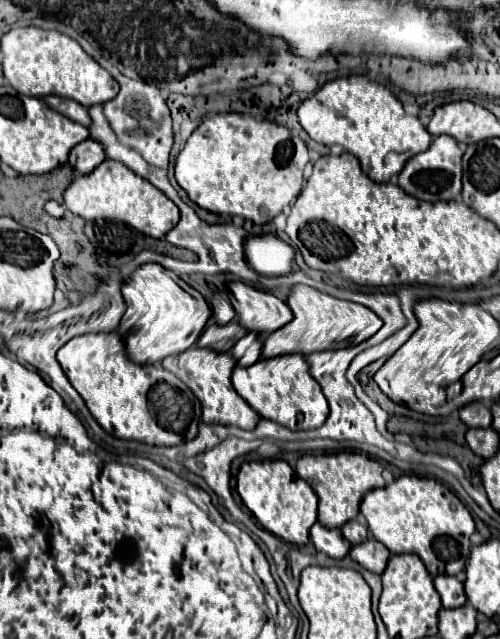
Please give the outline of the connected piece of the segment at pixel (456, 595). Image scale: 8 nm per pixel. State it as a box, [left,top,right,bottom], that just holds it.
[433,575,467,609]

